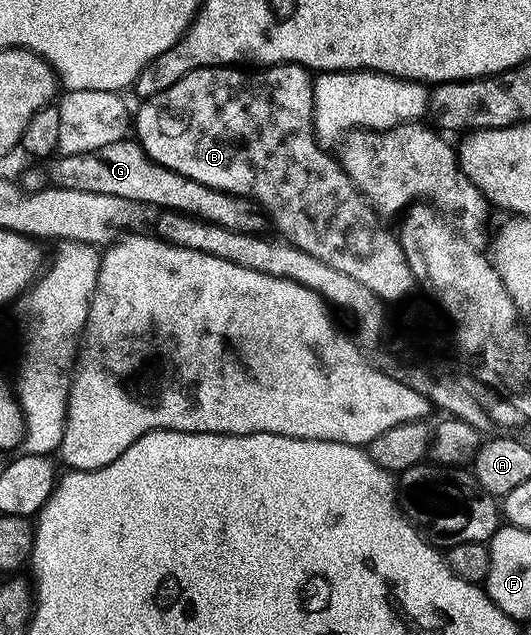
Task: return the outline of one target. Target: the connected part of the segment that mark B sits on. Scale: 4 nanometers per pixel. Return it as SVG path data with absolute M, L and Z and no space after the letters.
M283 62L279 66L267 66L264 68L234 68L232 66L204 66L198 70L192 70L184 74L171 88L159 92L140 103L141 107L135 110L135 138L141 143L145 154L152 162L166 166L169 170L174 170L176 174L182 174L185 178L195 180L199 184L209 186L212 190L222 190L228 194L237 194L240 198L251 198L258 206L264 208L270 215L282 214L289 221L291 241L303 252L331 264L331 268L339 268L339 272L347 272L347 276L359 280L359 284L364 284L366 288L371 288L375 296L386 304L392 302L405 302L408 298L413 298L417 294L417 278L413 275L413 266L409 263L409 258L405 255L405 250L401 247L401 242L389 231L389 226L384 222L382 215L376 206L357 189L357 185L349 179L344 165L337 162L328 154L322 143L319 141L317 131L313 123L313 84L314 75L306 70L304 66L299 66L295 62Z

